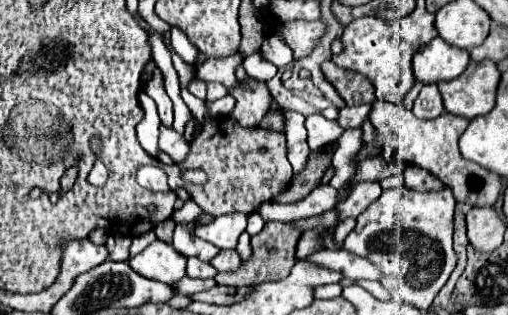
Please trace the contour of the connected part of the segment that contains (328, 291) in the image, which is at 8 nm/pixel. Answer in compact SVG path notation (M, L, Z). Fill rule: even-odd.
M337 283L337 285L319 285L319 287L315 287L313 289L313 295L317 297L317 299L331 299L331 297L337 297L337 295L341 295L341 285Z

